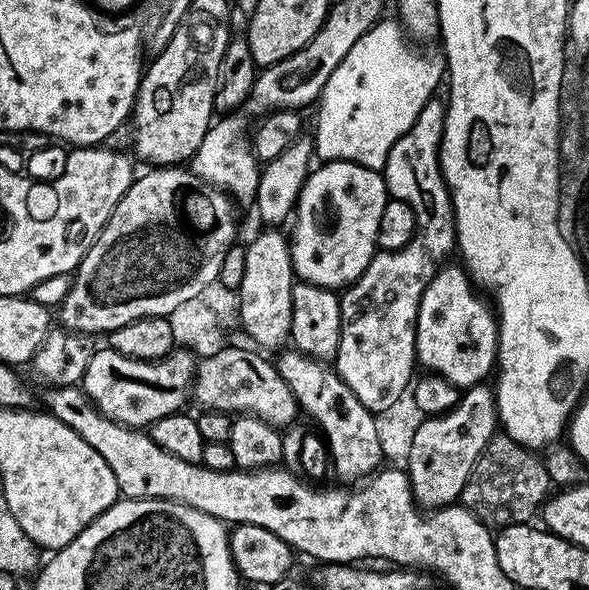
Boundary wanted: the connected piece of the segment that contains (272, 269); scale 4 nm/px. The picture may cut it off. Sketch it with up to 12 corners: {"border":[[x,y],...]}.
{"border":[[268,226],[246,244],[239,327],[257,349],[292,335],[292,250]]}

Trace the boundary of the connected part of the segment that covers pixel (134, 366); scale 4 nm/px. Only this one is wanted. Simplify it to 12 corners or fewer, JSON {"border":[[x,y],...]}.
{"border":[[101,346],[82,387],[144,430],[185,407],[197,357],[139,360]]}

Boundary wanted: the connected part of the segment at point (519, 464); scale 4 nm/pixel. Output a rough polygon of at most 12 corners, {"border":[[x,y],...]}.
{"border":[[497,434],[459,503],[489,529],[529,523],[552,487],[533,449]]}

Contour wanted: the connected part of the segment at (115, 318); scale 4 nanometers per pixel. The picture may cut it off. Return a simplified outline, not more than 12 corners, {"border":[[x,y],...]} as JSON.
{"border":[[137,175],[60,303],[70,332],[167,316],[217,283],[237,205]]}

